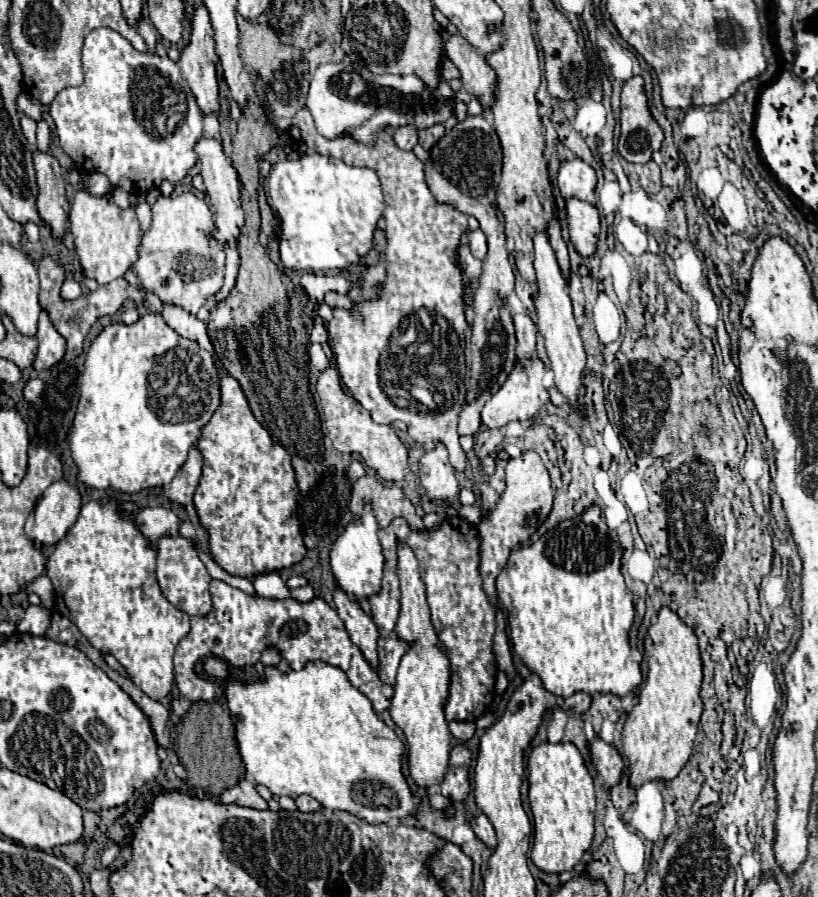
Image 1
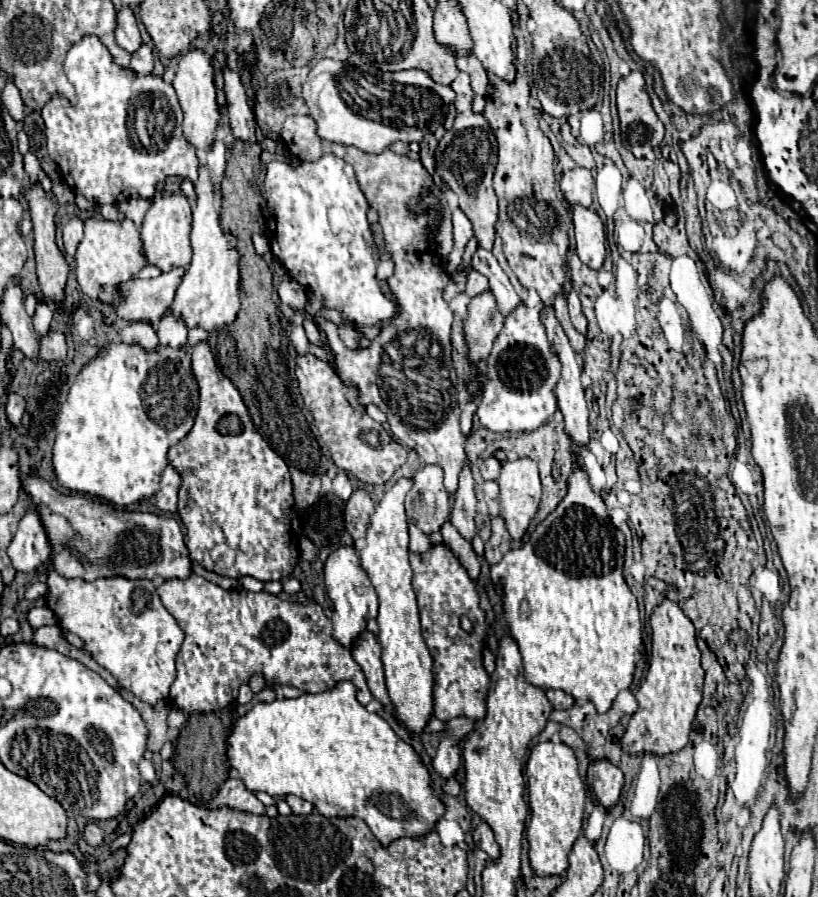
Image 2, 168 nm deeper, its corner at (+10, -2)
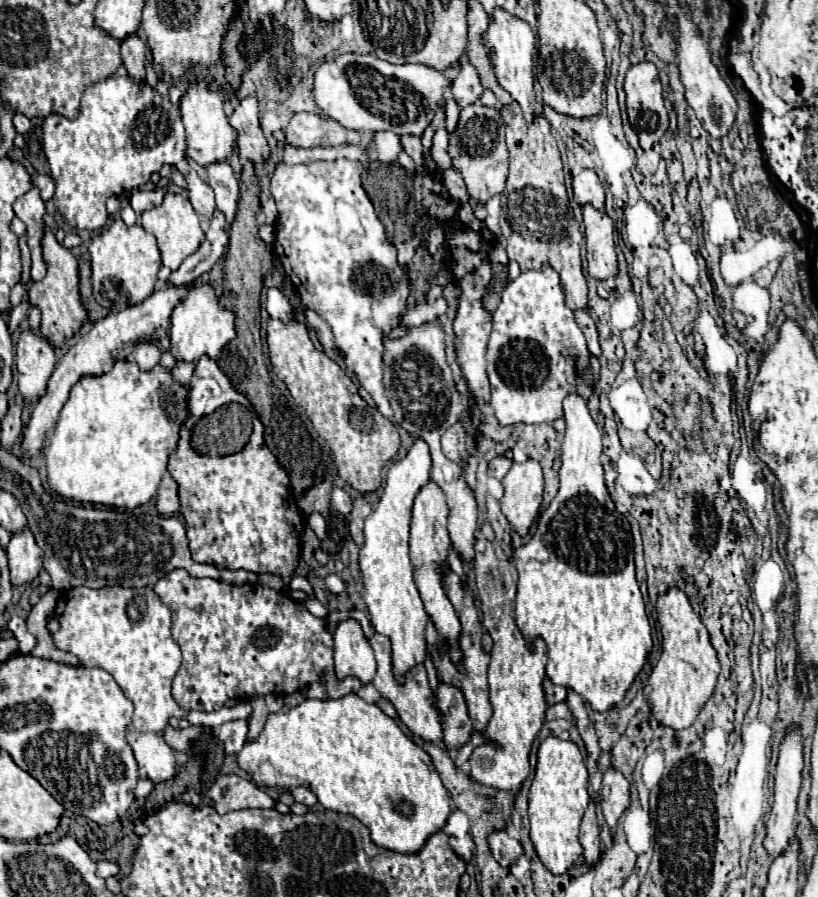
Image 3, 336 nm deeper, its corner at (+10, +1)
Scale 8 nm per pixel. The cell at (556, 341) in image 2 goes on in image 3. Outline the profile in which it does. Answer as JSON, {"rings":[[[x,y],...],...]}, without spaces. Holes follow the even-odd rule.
{"rings":[[[566,396],[564,400],[564,420],[566,420],[566,434],[564,434],[564,444],[562,444],[562,466],[560,466],[560,490],[554,496],[552,504],[540,514],[538,518],[538,530],[532,536],[532,540],[524,546],[520,546],[514,552],[514,564],[518,568],[520,580],[518,580],[518,594],[516,594],[516,624],[522,630],[524,638],[528,642],[532,642],[536,636],[544,638],[548,644],[548,664],[546,664],[546,676],[560,686],[572,688],[574,692],[578,692],[582,696],[584,702],[590,704],[592,710],[596,712],[606,712],[610,708],[614,708],[626,694],[626,690],[632,686],[634,678],[638,676],[638,672],[642,670],[654,642],[652,642],[652,628],[646,616],[646,608],[644,608],[644,600],[636,582],[636,572],[634,572],[634,540],[632,540],[632,532],[630,532],[630,524],[626,520],[626,516],[618,514],[614,502],[608,496],[606,484],[604,484],[604,468],[600,462],[602,456],[602,434],[596,426],[596,422],[592,420],[588,408],[586,408],[586,400],[582,396]]]}

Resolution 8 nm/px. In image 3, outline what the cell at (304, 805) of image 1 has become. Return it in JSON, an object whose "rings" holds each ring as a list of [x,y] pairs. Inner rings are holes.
{"rings":[[[298,786],[298,788],[294,788],[292,790],[292,796],[294,796],[294,800],[296,802],[302,802],[302,804],[306,804],[306,806],[314,806],[318,800],[316,800],[316,796],[308,790],[308,788],[304,788],[304,786]]]}

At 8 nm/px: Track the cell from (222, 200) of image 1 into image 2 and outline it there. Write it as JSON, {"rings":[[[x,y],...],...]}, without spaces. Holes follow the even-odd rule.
{"rings":[[[200,163],[198,167],[198,179],[194,183],[198,205],[194,209],[194,221],[192,221],[192,263],[182,277],[182,283],[176,291],[172,311],[180,317],[184,317],[188,327],[200,325],[206,331],[214,331],[222,325],[230,325],[236,319],[236,313],[240,309],[238,301],[238,281],[240,281],[240,269],[238,261],[240,255],[236,251],[236,237],[232,233],[226,233],[220,225],[220,201],[216,197],[216,189],[212,183],[212,177],[208,173],[208,167]]]}

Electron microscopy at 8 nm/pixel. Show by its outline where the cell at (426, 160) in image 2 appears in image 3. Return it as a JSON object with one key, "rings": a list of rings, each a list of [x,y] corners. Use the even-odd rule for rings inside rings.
{"rings":[[[454,168],[444,170],[444,172],[442,172],[442,178],[446,180],[446,188],[448,188],[450,196],[454,196],[454,200],[456,200],[456,202],[466,204],[466,202],[470,200],[470,194],[468,194],[468,190],[466,190],[464,178],[462,178]]]}

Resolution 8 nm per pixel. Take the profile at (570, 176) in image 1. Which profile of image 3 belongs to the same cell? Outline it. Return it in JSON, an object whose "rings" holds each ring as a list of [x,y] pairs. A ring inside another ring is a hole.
{"rings":[[[582,170],[572,176],[572,188],[574,188],[574,200],[584,206],[592,204],[596,210],[604,210],[606,192],[604,184],[596,176],[594,170]]]}

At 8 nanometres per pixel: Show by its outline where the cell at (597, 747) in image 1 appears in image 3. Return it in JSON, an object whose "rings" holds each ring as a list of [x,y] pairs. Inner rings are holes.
{"rings":[[[608,768],[604,772],[602,788],[598,794],[600,794],[604,818],[610,826],[610,830],[614,830],[618,818],[630,806],[630,782],[618,770]]]}

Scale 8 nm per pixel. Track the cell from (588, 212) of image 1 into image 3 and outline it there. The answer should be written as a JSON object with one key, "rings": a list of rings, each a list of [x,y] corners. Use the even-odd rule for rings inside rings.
{"rings":[[[586,204],[584,208],[586,224],[586,250],[588,250],[588,272],[596,280],[608,280],[618,274],[618,258],[614,248],[614,222],[612,218]]]}

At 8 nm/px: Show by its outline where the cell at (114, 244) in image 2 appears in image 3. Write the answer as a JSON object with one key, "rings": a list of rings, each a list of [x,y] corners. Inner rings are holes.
{"rings":[[[114,220],[108,228],[104,228],[98,236],[90,242],[90,256],[92,256],[92,286],[94,298],[100,306],[118,312],[128,306],[140,304],[146,300],[156,286],[156,272],[162,266],[160,250],[156,246],[156,238],[148,234],[140,224],[128,226],[122,220]]]}

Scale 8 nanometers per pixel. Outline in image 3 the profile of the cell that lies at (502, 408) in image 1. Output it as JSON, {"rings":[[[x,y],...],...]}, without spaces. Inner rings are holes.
{"rings":[[[552,266],[522,272],[506,286],[502,294],[502,300],[494,312],[494,328],[486,352],[488,378],[492,386],[490,406],[494,408],[498,422],[510,426],[520,422],[554,422],[556,418],[562,418],[562,400],[572,392],[586,394],[584,376],[588,372],[588,358],[590,352],[586,348],[586,338],[574,320],[574,312],[566,306],[558,272]]]}

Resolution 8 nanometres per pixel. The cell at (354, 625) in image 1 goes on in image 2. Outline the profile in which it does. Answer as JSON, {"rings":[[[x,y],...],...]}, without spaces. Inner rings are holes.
{"rings":[[[362,631],[360,637],[352,645],[352,659],[362,667],[366,675],[366,683],[374,695],[384,707],[390,709],[390,699],[384,685],[384,671],[380,661],[380,643],[370,631]]]}

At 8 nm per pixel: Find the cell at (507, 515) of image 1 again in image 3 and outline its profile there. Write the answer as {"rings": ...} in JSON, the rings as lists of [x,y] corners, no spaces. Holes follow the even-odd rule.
{"rings":[[[526,460],[522,464],[514,462],[508,474],[504,476],[502,484],[504,484],[504,498],[500,502],[502,512],[512,524],[512,528],[520,536],[526,536],[542,504],[544,490],[542,468],[536,460]]]}

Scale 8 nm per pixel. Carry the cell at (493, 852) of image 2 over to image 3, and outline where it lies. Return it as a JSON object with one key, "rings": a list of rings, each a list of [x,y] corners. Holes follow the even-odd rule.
{"rings":[[[492,832],[488,836],[488,840],[490,840],[492,856],[504,868],[510,868],[512,864],[516,864],[516,860],[524,854],[524,848],[522,848],[520,840],[514,840],[512,836],[508,836],[508,832]]]}

